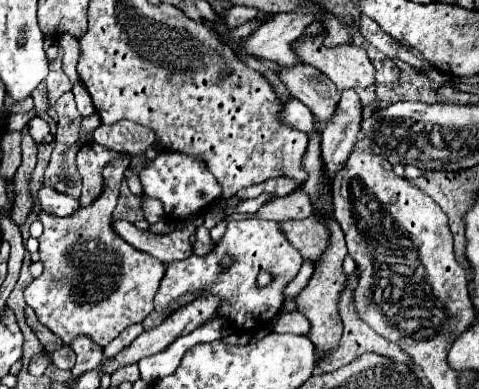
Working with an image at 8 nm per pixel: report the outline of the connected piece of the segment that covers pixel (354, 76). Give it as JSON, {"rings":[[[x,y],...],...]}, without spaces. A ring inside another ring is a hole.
{"rings":[[[323,29],[317,35],[305,35],[295,39],[295,43],[291,43],[291,51],[307,65],[317,67],[321,73],[325,73],[339,91],[343,89],[353,89],[353,87],[367,87],[371,83],[375,83],[373,79],[373,65],[365,53],[365,49],[355,47],[355,45],[337,45],[337,47],[325,47],[325,37],[327,37],[327,29]]]}

